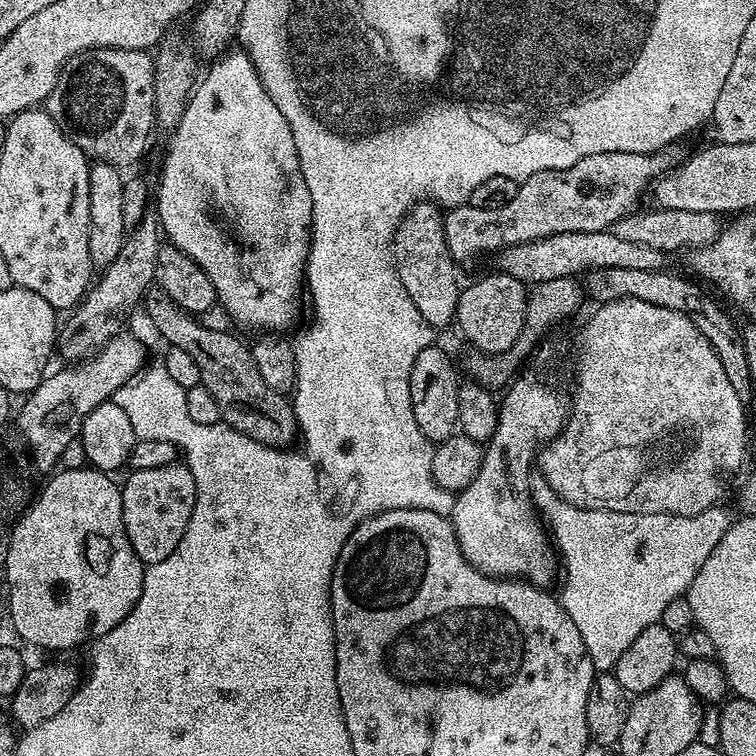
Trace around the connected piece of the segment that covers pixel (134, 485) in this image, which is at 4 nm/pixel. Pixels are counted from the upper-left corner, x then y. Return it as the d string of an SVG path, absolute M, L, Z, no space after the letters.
M183 462L158 466L154 470L132 470L127 474L128 481L123 481L120 490L126 538L130 538L134 554L145 566L157 564L174 554L174 546L178 546L182 534L186 534L196 505L196 483Z

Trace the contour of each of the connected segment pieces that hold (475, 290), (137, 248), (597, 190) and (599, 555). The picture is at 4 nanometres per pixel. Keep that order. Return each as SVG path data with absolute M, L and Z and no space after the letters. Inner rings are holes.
M493 270L489 276L474 281L469 288L468 285L461 287L455 323L460 324L465 338L473 344L471 347L475 351L490 356L509 352L524 329L529 295L529 289L518 278Z
M155 211L145 212L137 224L131 225L118 258L99 273L98 279L84 294L84 299L76 305L68 321L63 321L56 338L55 351L64 362L83 362L102 350L110 338L119 336L125 331L128 315L137 311L146 291L156 278L156 263L162 247L162 229ZM100 280L100 281L99 281ZM72 360L72 361L68 361Z
M590 154L590 158L582 158L574 162L574 166L562 170L542 170L538 174L530 174L530 178L519 181L514 198L506 202L506 206L497 208L476 208L467 203L458 208L449 208L443 213L446 246L457 265L464 266L467 260L476 260L487 252L499 254L515 244L528 244L531 240L544 240L554 234L567 232L607 232L616 221L627 216L637 207L640 191L649 187L653 178L664 175L665 157L660 154L643 156L642 154Z
M543 478L536 479L531 481L532 503L541 521L546 525L546 531L551 543L558 553L558 560L562 565L563 575L564 572L568 575L564 580L564 589L558 592L560 605L566 610L566 614L570 614L571 620L574 621L574 626L578 626L578 634L582 634L582 642L586 642L586 654L590 654L590 662L596 667L597 673L611 673L616 667L618 658L622 658L622 654L626 654L626 650L630 648L634 638L638 638L638 634L642 634L642 630L646 630L646 626L659 624L662 618L662 610L666 610L666 606L670 602L681 599L687 593L690 582L694 582L698 570L702 570L702 562L706 562L706 558L710 558L710 554L714 552L714 546L718 546L718 542L722 542L722 534L726 534L726 530L733 522L733 513L728 513L724 506L713 506L707 508L702 514L694 514L693 516L634 514L633 512L611 512L601 508L579 508L563 500Z

